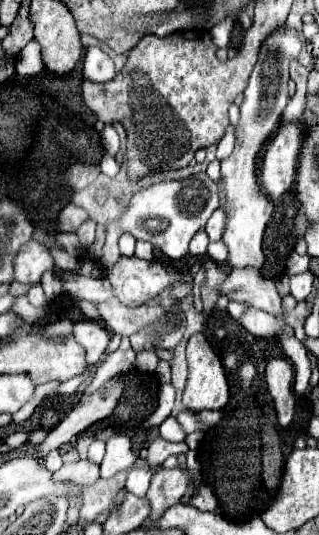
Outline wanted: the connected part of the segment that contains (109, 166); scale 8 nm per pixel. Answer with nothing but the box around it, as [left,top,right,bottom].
[100,154,120,176]

